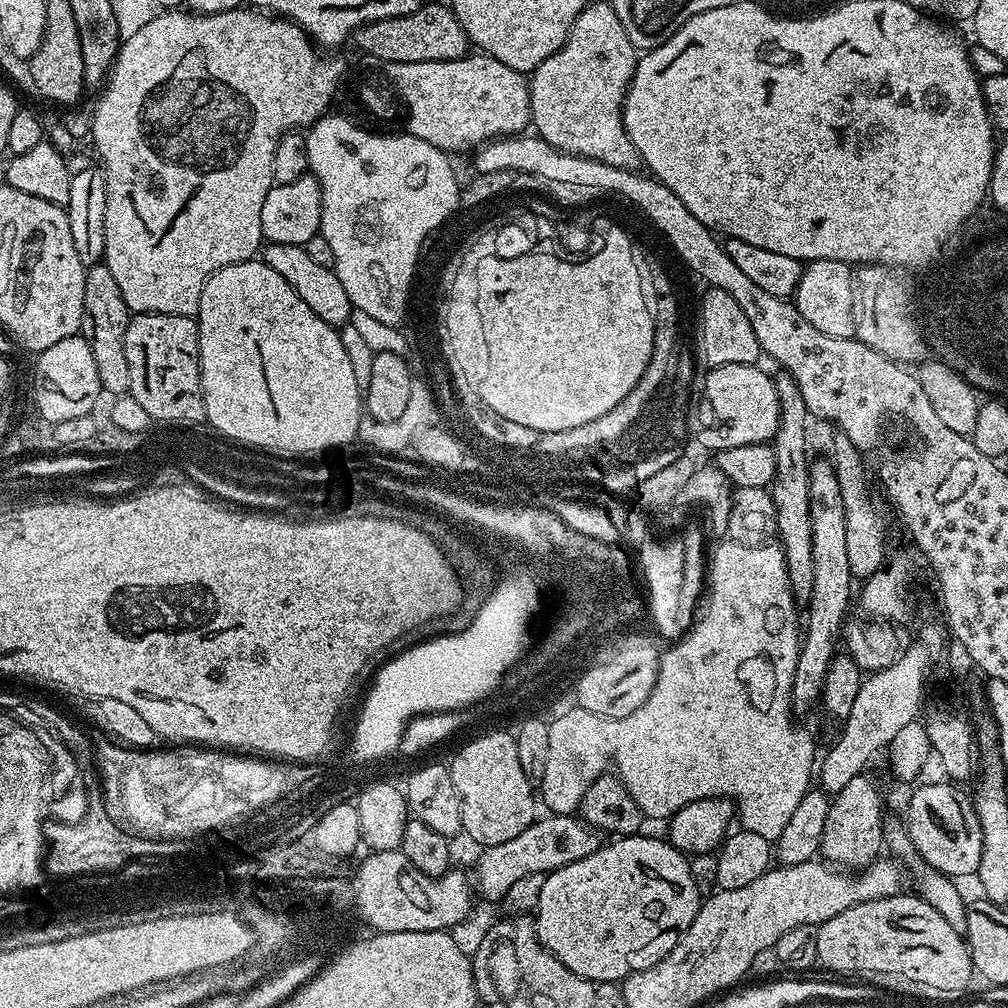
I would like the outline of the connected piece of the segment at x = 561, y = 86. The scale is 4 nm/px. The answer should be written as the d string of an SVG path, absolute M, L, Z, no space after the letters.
M589 3L588 8L582 10L582 14L578 14L566 43L557 52L550 54L550 58L546 58L546 62L542 62L530 74L530 124L535 135L550 142L550 146L554 146L560 152L606 162L606 166L635 169L641 163L641 158L636 152L634 142L630 142L626 134L624 99L628 87L632 85L637 59L638 50L630 42L626 26L618 22L618 14L614 14L611 3Z

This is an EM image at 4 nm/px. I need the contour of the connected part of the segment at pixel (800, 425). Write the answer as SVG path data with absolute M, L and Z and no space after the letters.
M787 374L775 377L780 421L774 437L774 478L770 485L774 510L776 511L776 536L782 545L786 574L792 587L793 597L798 602L807 602L814 590L814 550L812 549L812 527L810 526L810 451L805 439L805 417L808 407L802 398L802 390Z

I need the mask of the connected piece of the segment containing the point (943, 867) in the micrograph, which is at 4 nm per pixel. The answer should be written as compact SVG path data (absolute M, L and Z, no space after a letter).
M945 783L916 786L921 788L914 789L908 800L906 827L916 852L927 864L934 866L934 870L953 878L972 878L978 870L978 862L982 862L982 826L978 826L969 793L959 792L955 783Z

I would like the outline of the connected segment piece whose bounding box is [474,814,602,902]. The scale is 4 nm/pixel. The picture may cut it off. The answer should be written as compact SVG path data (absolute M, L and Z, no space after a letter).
M541 815L529 828L522 830L522 834L510 838L510 842L489 844L481 851L484 853L476 860L475 891L479 895L481 892L492 902L498 902L506 894L506 890L510 890L510 886L518 882L518 878L526 878L526 874L553 872L570 862L578 862L578 858L594 854L601 846L601 833L584 823L579 815Z

